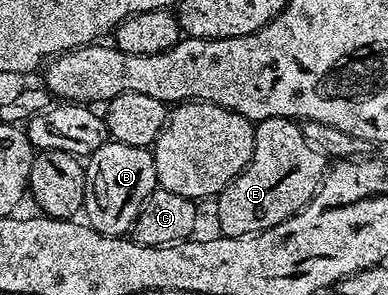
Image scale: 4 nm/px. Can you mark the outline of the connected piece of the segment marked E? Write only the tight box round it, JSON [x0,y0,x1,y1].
[216,117,326,235]

